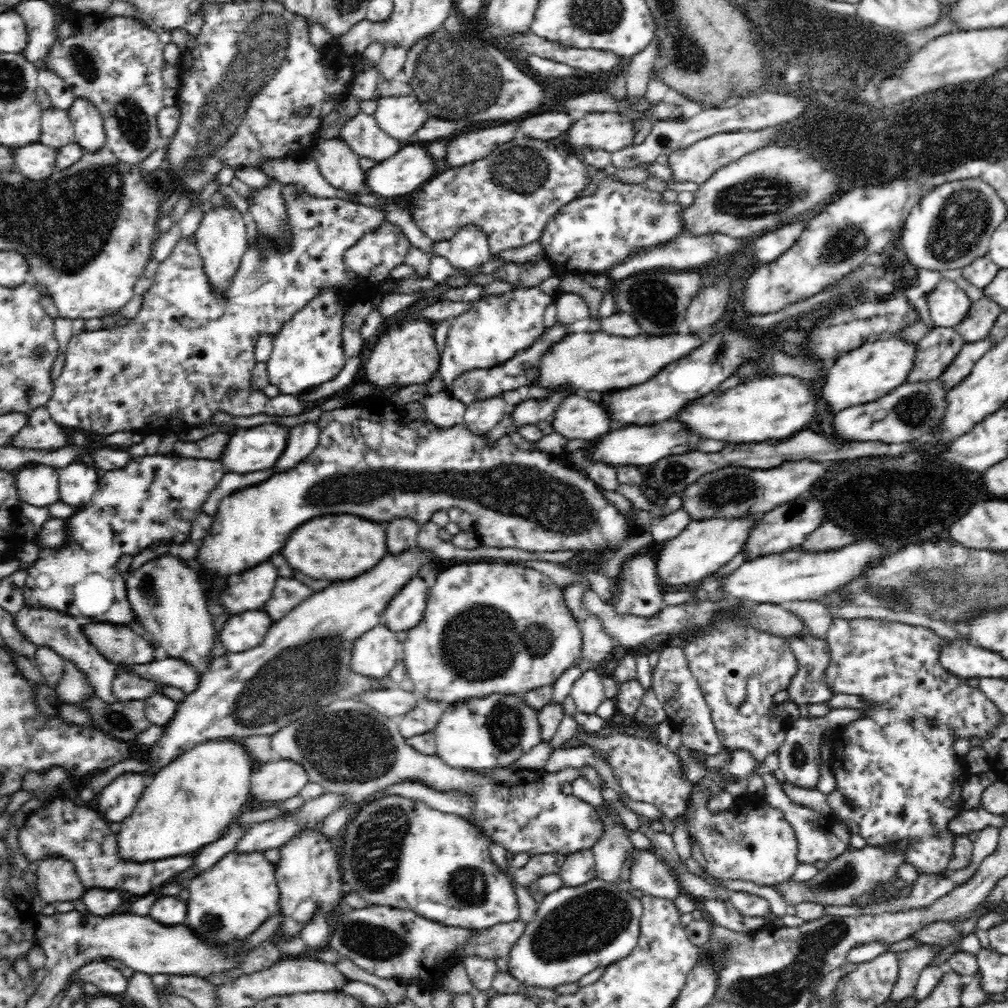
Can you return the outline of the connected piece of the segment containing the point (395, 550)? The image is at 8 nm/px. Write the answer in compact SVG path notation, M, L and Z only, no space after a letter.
M396 519L394 522L385 524L387 539L387 554L398 556L408 550L417 548L417 536L419 526L410 519Z

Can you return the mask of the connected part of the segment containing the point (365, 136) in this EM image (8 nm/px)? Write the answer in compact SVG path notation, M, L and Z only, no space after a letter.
M360 112L356 117L338 124L340 137L359 156L382 162L394 156L401 148L399 140L388 136L376 123L373 116Z

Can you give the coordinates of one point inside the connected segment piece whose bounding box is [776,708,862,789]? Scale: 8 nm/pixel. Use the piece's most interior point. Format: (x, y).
(799, 755)

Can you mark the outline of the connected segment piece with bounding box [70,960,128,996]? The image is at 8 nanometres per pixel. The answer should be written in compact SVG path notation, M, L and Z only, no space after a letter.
M99 960L81 966L73 972L71 978L80 982L92 982L98 986L99 993L105 993L111 996L124 992L128 986L128 978L124 977L121 968Z

